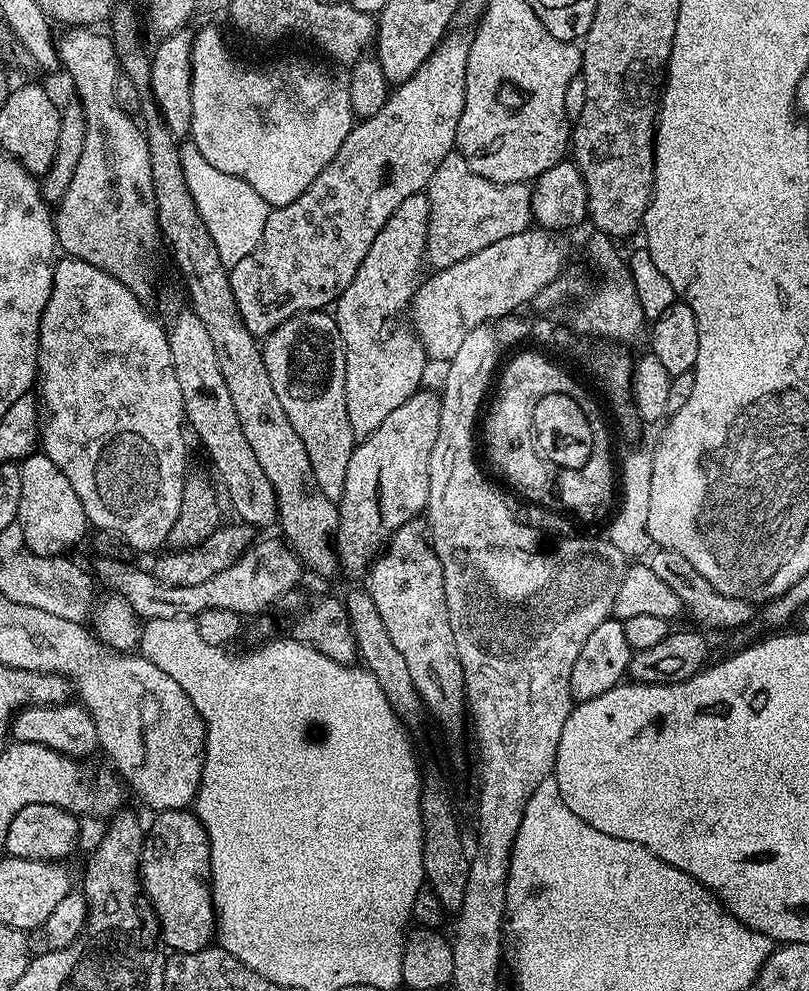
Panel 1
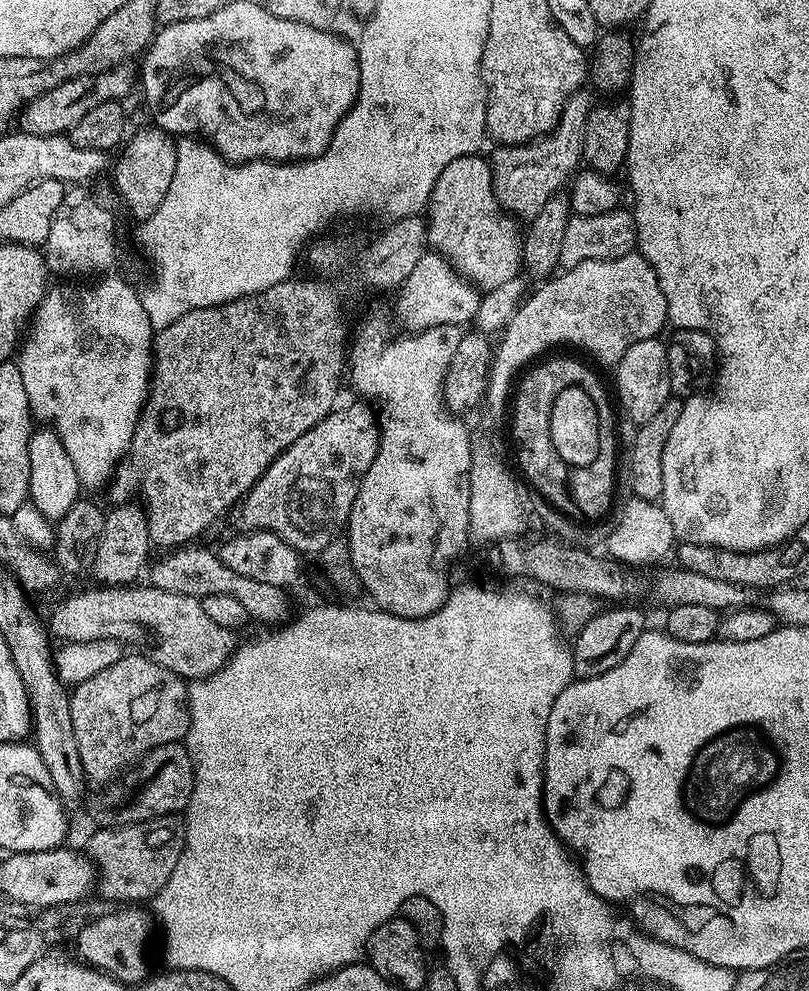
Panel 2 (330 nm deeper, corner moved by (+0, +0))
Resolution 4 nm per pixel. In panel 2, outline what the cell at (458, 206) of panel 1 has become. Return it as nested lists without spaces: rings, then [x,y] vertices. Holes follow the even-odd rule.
[[[588,90],[573,94],[566,102],[556,127],[544,136],[526,144],[500,146],[495,149],[497,152],[490,156],[492,189],[505,212],[524,222],[532,221],[548,200],[557,195],[576,175],[582,164],[582,130],[594,103],[594,96],[591,95],[593,93]]]

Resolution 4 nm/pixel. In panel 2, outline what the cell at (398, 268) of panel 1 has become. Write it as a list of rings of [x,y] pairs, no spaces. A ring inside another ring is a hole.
[[[477,154],[454,158],[454,162],[450,162],[450,166],[446,166],[442,174],[438,174],[438,182],[434,182],[432,197],[428,199],[426,219],[429,245],[440,255],[448,257],[459,276],[476,285],[477,289],[487,290],[494,286],[502,286],[521,275],[524,246],[522,228],[519,228],[521,225],[517,217],[500,207],[492,189],[491,163],[482,157],[483,155]]]

